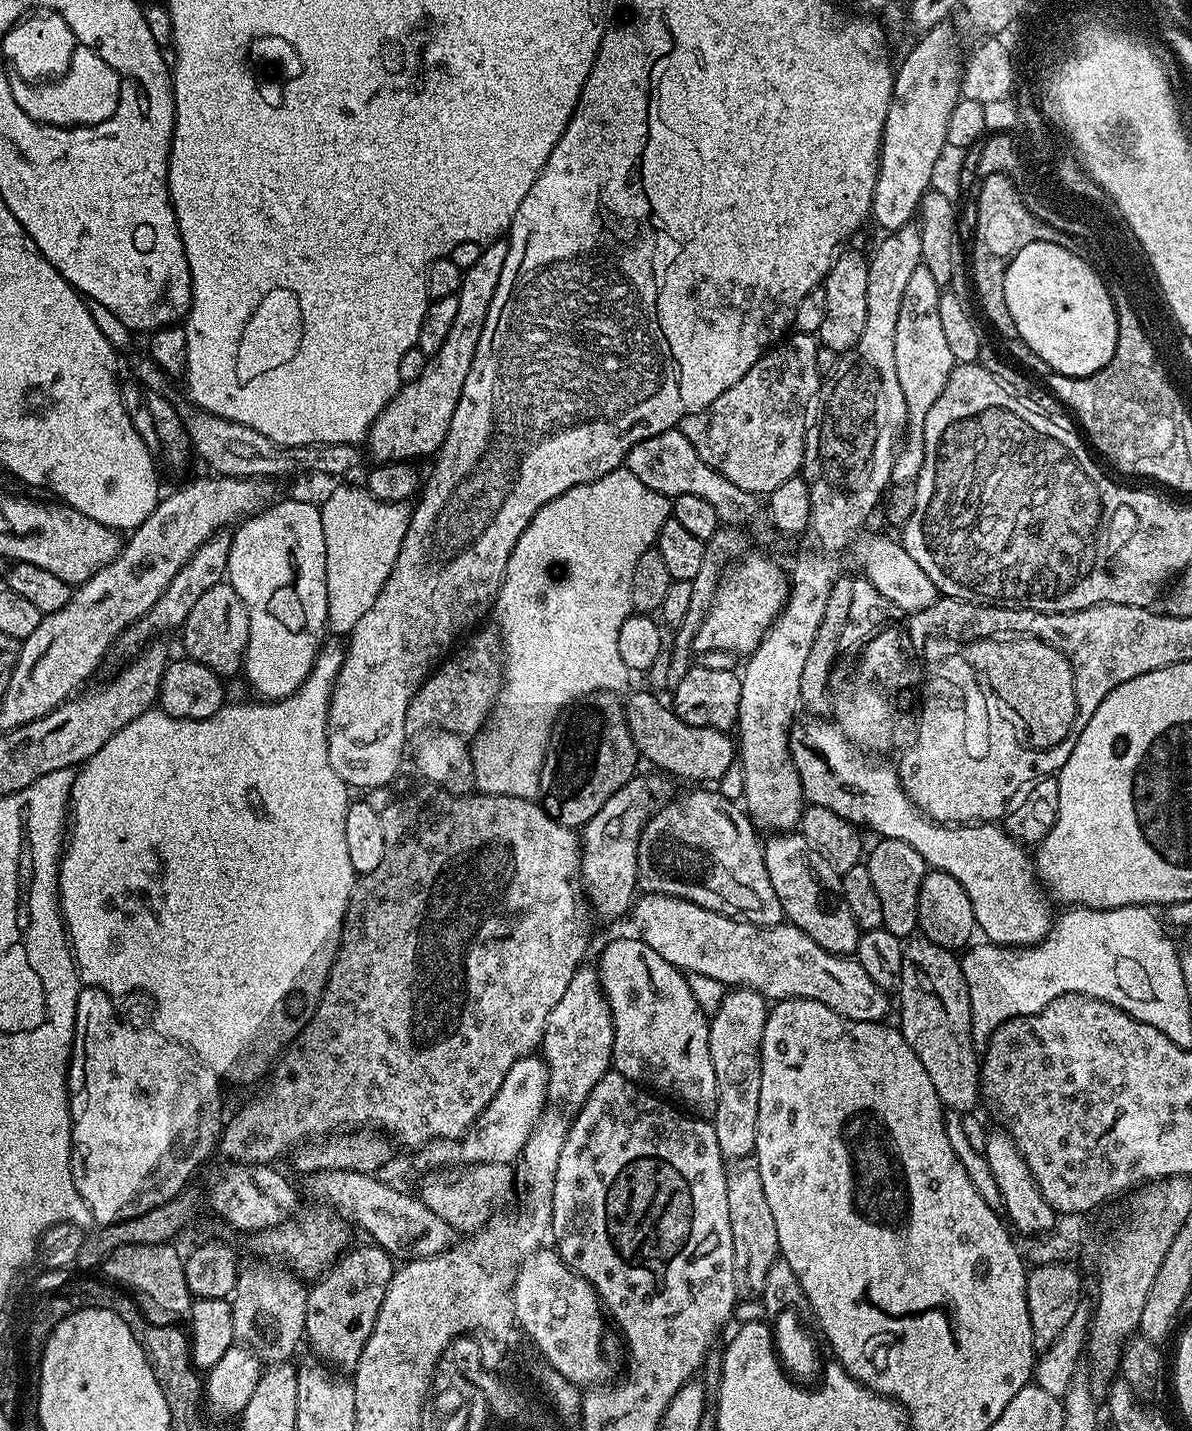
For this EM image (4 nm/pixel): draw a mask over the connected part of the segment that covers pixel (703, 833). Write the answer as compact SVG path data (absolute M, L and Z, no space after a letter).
M704 786L693 788L696 789L689 796L680 796L670 801L665 808L663 805L645 822L638 842L639 887L644 892L657 892L689 900L706 910L747 920L759 928L773 928L776 924L785 923L782 902L778 902L778 894L774 894L774 886L770 886L770 874L764 861L764 845L761 837L756 837L758 829L747 811L718 790L707 792Z

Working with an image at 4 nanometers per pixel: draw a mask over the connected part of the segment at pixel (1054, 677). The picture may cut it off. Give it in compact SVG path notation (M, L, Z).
M1035 638L974 640L968 645L968 660L972 660L972 664L980 664L980 668L992 676L996 692L1004 692L1004 696L1008 696L1007 707L1012 712L1018 710L1031 721L1031 729L1035 731L1034 742L1064 742L1069 737L1077 721L1073 670L1069 660L1056 647Z

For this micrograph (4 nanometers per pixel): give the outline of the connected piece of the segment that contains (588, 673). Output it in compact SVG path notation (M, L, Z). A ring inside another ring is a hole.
M621 466L594 482L575 484L573 488L560 494L558 498L546 502L546 506L542 506L542 510L544 516L534 514L536 532L528 532L528 540L518 538L516 544L520 548L520 572L512 572L512 588L500 588L500 595L497 596L494 605L496 624L500 627L501 638L504 639L504 648L502 644L503 683L500 686L500 693L496 695L492 713L488 715L484 727L476 733L470 744L476 788L486 796L513 796L523 800L536 800L540 794L540 771L544 765L544 755L552 737L552 730L565 709L575 705L577 700L592 692L623 693L622 690L630 679L630 673L626 662L622 662L622 654L618 654L618 630L622 630L622 622L626 622L626 618L633 615L634 612L632 607L634 566L638 566L638 558L642 558L642 554L646 554L646 550L655 545L662 526L672 515L672 500L650 490L650 486L646 486L646 482L637 478L628 467Z

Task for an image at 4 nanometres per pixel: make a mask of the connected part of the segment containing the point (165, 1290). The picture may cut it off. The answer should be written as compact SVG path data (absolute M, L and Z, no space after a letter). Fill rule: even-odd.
M169 1242L116 1248L104 1260L102 1272L108 1276L124 1276L125 1282L129 1284L127 1287L133 1293L141 1292L150 1303L157 1304L162 1311L169 1312L172 1316L191 1317L194 1297L190 1286L186 1286L184 1256L176 1246L175 1243Z

